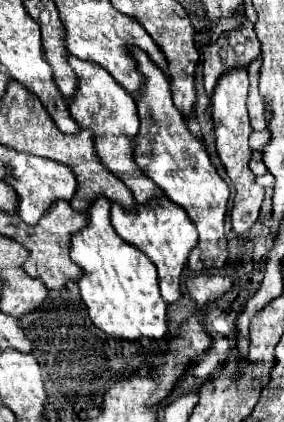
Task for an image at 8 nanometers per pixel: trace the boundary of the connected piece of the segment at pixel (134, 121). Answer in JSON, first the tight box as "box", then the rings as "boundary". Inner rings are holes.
{"box":[68,55,166,205],"boundary":[[[70,55],[70,65],[80,81],[74,99],[68,101],[70,115],[82,129],[88,127],[94,133],[96,151],[98,151],[102,163],[118,179],[122,179],[126,183],[126,187],[132,191],[136,203],[144,205],[144,203],[150,203],[150,199],[166,197],[164,191],[160,187],[156,187],[156,183],[150,177],[146,177],[134,161],[136,135],[140,131],[140,117],[138,117],[138,109],[136,109],[134,99],[120,85],[114,83],[114,79],[108,75],[108,71],[96,67],[94,63],[84,63],[84,61]]]}

